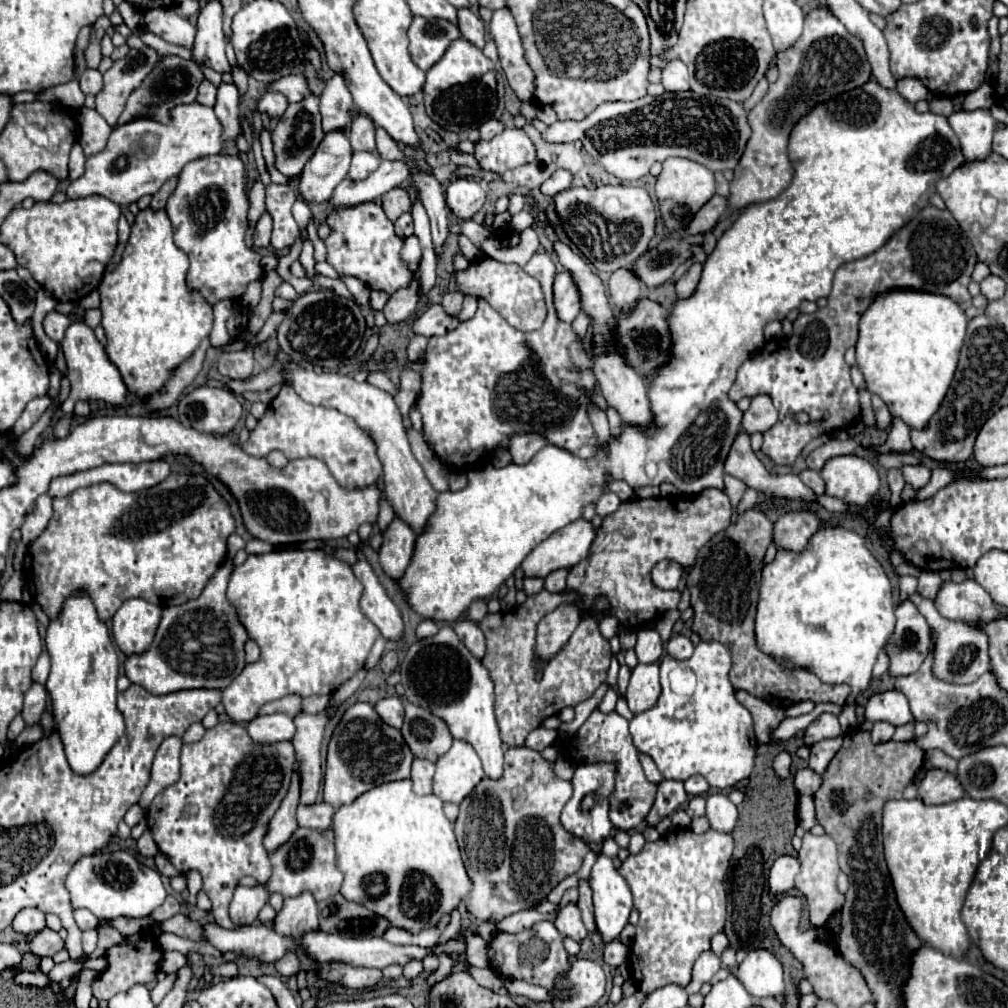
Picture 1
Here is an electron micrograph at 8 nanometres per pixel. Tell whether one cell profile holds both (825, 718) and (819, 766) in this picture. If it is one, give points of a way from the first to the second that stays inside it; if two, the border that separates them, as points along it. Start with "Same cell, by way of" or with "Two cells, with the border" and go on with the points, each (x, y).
Two cells, with the border (810, 747), (814, 745), (814, 743), (819, 743), (824, 739), (831, 739), (834, 737), (843, 738)

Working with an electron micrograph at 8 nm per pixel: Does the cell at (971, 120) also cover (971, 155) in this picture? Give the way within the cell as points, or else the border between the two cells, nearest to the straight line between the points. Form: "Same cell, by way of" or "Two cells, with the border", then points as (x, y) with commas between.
Same cell, by way of (974, 137)

